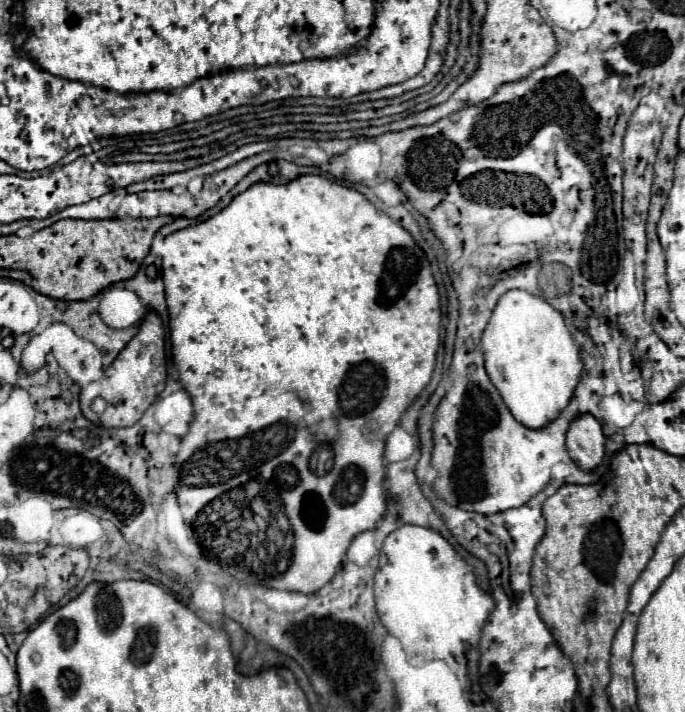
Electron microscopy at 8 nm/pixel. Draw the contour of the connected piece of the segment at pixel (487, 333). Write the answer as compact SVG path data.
M507 291L497 301L483 331L485 371L511 415L527 429L543 429L569 405L581 381L583 363L563 315L545 299L527 291Z

